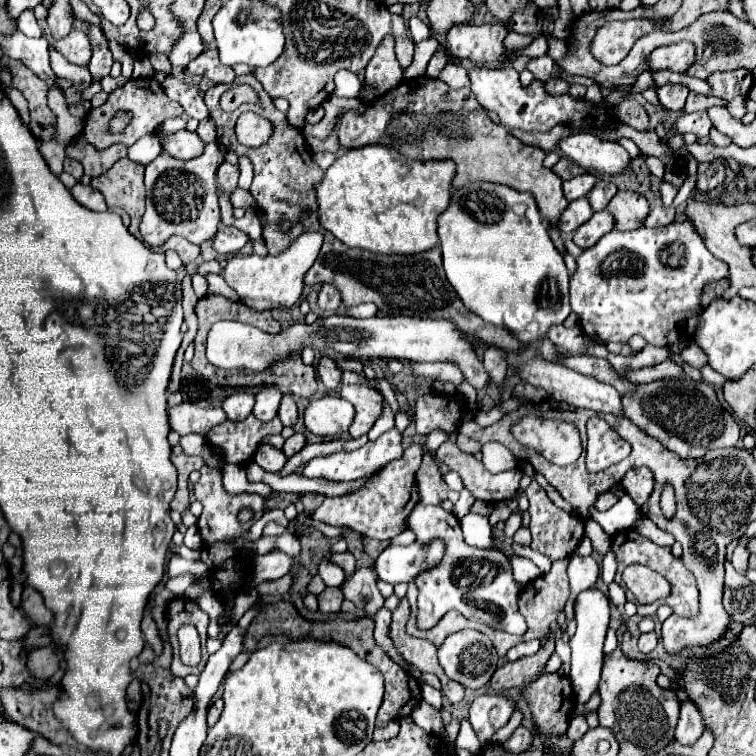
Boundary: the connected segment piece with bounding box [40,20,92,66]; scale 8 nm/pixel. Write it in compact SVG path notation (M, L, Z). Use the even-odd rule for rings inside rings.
M44 20L40 22L40 26L42 26L42 30L46 32L46 38L48 38L50 46L54 46L68 62L78 64L78 66L88 66L88 64L90 64L90 58L92 58L92 46L90 46L88 36L84 36L84 32L72 30L64 40L58 40L58 42L56 42L56 40L50 38L50 32L48 32Z

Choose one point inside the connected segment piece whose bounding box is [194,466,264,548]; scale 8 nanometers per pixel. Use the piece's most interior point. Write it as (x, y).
(217, 523)

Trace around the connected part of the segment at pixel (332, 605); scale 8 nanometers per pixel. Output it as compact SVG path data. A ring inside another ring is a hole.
M326 587L318 596L318 607L324 613L336 613L340 611L343 594L338 587Z

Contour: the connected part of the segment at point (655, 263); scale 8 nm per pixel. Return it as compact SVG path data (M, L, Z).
M690 220L674 222L664 228L638 228L630 232L610 230L592 248L578 258L578 270L570 280L570 306L580 316L584 334L598 342L628 342L630 336L640 334L648 344L672 346L680 340L692 340L700 314L704 288L728 276L728 266L714 258L704 246L702 236Z

